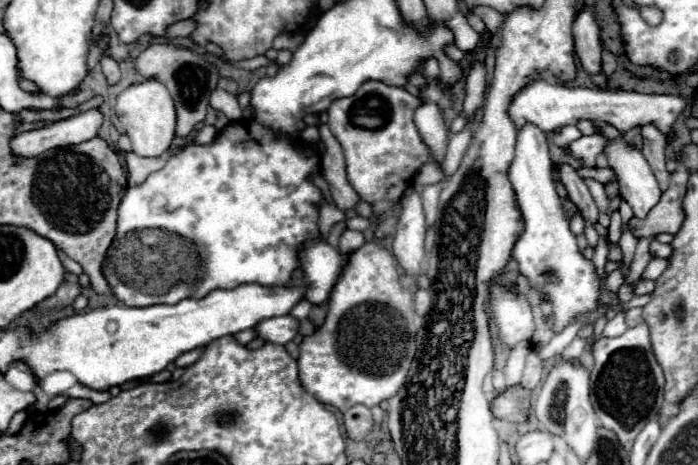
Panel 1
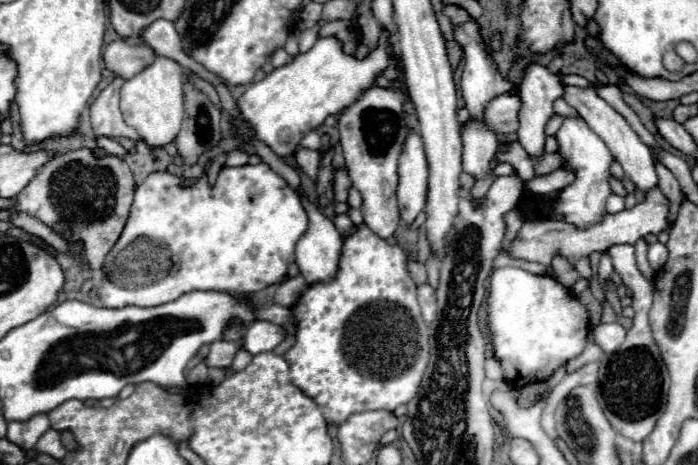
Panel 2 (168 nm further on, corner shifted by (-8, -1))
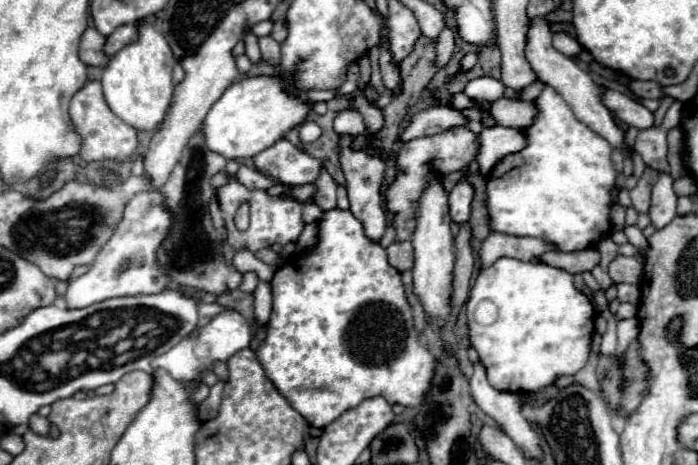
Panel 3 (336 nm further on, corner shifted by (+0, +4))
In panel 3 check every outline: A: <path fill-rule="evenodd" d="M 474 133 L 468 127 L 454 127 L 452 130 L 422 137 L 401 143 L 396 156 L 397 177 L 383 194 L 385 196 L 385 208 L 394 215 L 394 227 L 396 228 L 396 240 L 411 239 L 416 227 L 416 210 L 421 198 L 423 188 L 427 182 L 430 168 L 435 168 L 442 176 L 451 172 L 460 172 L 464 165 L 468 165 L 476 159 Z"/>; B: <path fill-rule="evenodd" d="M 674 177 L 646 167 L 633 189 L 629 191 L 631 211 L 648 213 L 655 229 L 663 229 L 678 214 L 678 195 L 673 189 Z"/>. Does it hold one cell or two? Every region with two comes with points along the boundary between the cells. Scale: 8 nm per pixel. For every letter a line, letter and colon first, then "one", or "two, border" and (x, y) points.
A: one
B: two, border (660, 172), (651, 187), (648, 212)

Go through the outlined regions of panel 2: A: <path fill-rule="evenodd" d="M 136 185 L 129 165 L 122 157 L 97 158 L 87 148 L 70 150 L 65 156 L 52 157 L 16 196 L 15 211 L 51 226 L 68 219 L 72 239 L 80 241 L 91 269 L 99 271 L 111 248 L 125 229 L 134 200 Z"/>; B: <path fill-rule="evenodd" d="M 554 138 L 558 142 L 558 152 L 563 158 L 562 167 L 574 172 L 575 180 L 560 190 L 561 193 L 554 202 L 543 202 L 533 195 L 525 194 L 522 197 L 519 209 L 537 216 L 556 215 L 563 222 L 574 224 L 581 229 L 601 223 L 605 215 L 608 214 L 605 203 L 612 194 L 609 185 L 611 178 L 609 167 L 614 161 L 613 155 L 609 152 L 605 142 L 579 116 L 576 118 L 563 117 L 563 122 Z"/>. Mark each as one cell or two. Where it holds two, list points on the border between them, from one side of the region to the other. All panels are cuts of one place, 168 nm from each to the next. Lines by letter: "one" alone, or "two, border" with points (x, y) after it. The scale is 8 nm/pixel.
A: one
B: one

